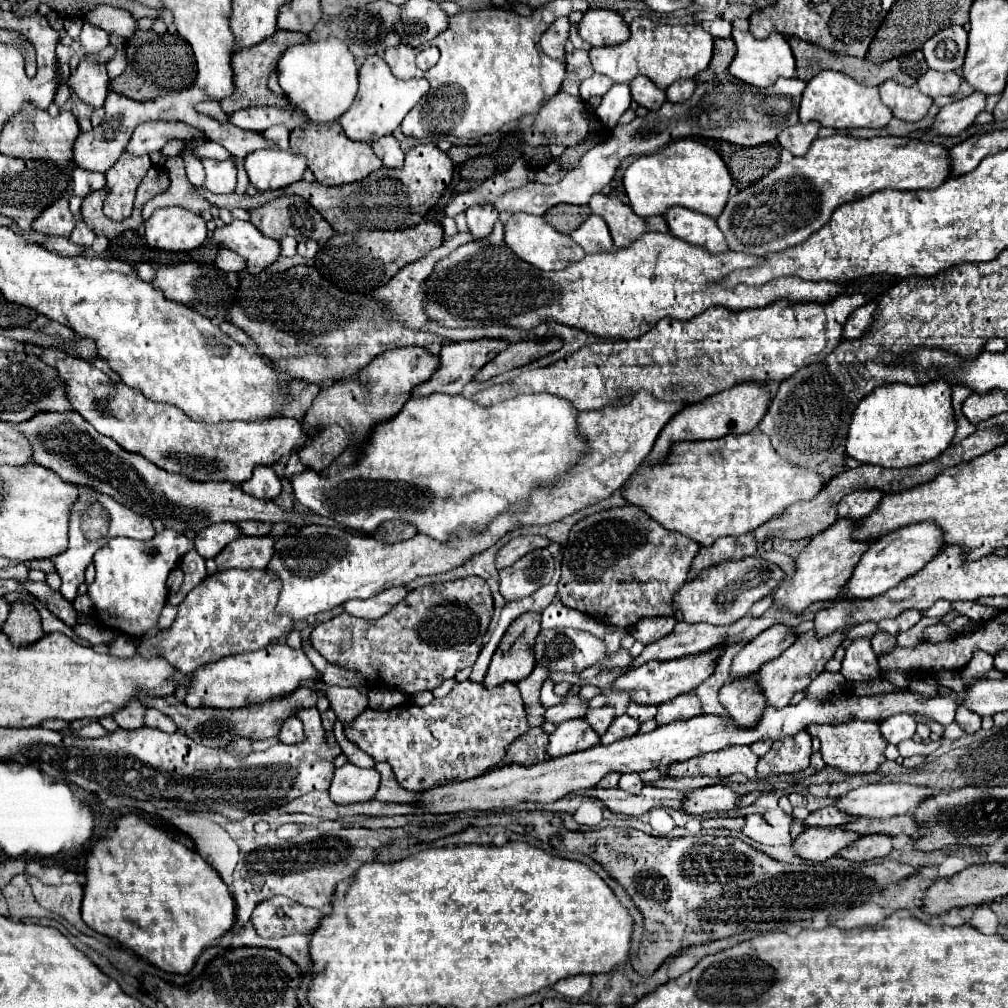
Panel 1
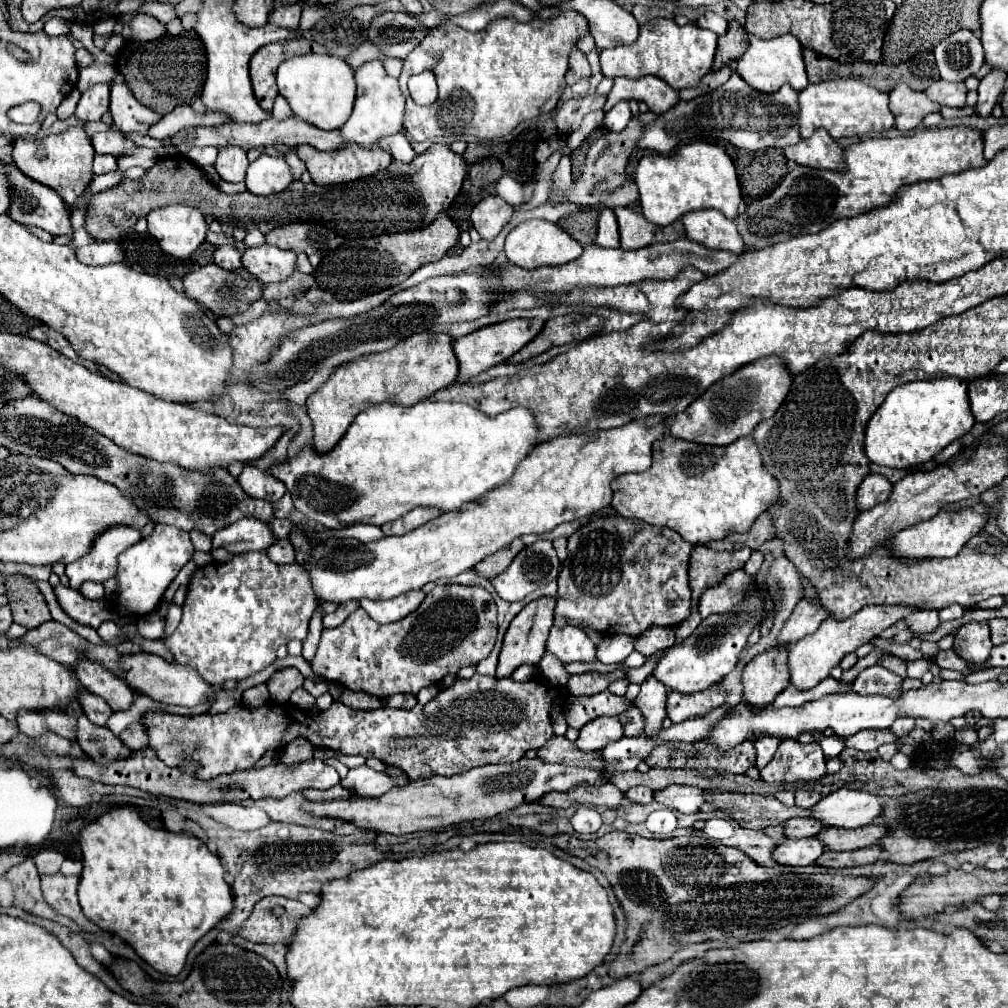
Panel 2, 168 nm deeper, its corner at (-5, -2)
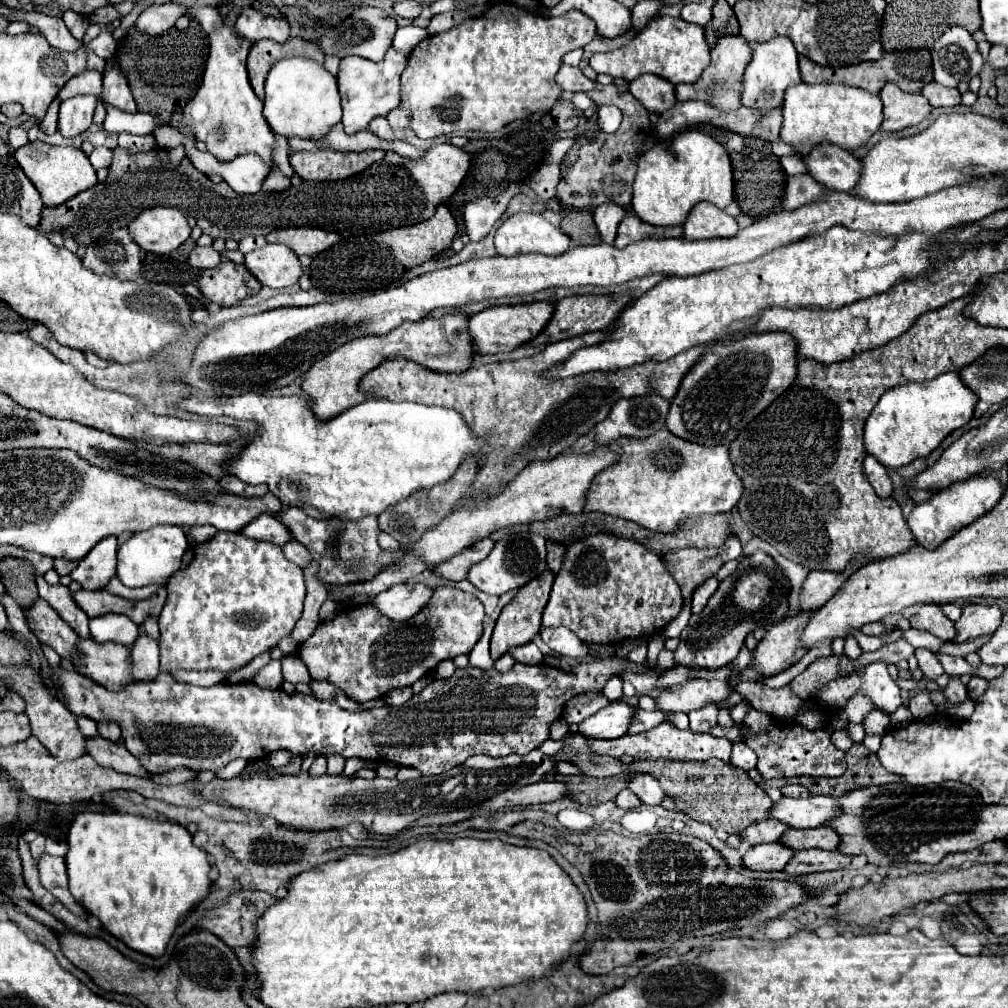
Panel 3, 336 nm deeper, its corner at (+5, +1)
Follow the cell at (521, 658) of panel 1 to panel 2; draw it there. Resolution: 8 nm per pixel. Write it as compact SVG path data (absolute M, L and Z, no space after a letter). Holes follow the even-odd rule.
M538 597L534 601L530 601L510 623L506 635L504 635L504 643L502 643L502 651L500 651L500 661L498 661L498 671L496 677L510 677L512 671L516 667L520 667L522 663L530 663L536 665L540 661L540 657L546 651L546 639L548 639L548 631L552 627L554 621L554 607L556 607L556 597Z

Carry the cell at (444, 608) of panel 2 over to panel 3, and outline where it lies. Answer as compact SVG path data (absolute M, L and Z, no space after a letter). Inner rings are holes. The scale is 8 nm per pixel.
M436 586L430 602L404 622L392 622L368 604L340 610L332 620L318 624L316 632L300 644L298 656L308 666L312 680L328 680L352 700L368 702L394 688L412 686L442 660L470 654L482 628L484 606L474 594L454 586Z

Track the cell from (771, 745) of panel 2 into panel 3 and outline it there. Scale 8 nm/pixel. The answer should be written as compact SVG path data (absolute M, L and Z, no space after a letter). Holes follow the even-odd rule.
M738 742L732 748L732 760L730 762L748 772L748 770L756 768L756 752L752 748L748 748L746 742Z

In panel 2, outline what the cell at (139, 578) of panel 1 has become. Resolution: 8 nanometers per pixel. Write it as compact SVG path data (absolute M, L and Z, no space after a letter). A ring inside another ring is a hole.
M156 523L154 533L150 537L128 547L118 559L118 573L116 573L116 579L120 585L118 605L128 609L128 613L132 615L152 613L158 607L168 585L178 575L178 571L192 559L192 553L194 553L194 547L186 531L178 531L176 527Z

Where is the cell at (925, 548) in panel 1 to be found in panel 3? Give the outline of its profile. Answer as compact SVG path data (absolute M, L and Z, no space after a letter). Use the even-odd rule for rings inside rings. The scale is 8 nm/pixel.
M992 476L968 478L962 484L956 484L944 492L934 494L932 500L916 504L914 510L910 512L910 516L906 518L906 522L908 522L908 528L912 528L914 538L924 548L936 550L940 544L944 544L944 540L952 538L960 528L966 528L976 518L990 512L998 504L1000 498L1002 498L1002 486L996 478L992 478Z

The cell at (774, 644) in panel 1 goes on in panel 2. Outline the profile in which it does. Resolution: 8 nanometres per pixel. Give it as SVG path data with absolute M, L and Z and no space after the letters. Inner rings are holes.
M802 597L798 601L792 617L784 625L784 629L778 637L778 645L790 645L790 643L800 641L804 635L814 633L826 617L828 617L828 613L822 605L816 605L814 599L810 599L810 597Z

